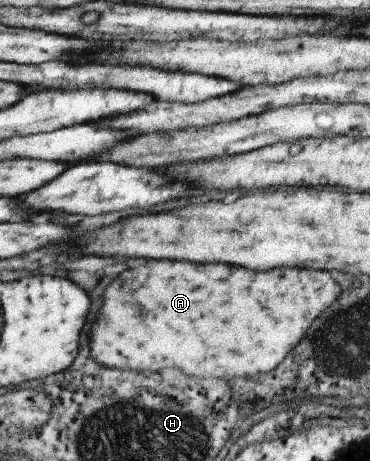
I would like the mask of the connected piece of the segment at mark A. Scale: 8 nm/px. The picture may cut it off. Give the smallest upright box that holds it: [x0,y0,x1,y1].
[91,261,341,379]

